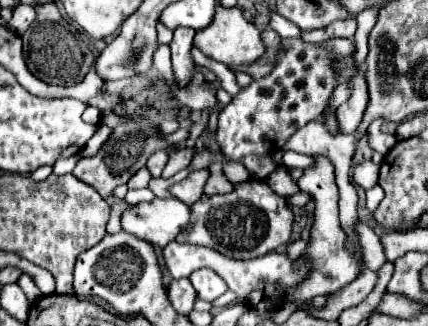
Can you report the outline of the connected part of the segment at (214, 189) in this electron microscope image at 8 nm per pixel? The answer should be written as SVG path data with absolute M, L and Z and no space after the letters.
M222 163L210 165L210 171L212 171L212 175L210 175L210 179L208 179L206 187L204 187L204 193L206 193L206 195L230 193L230 191L234 189L234 183L230 183L230 181L224 177L224 173L222 173Z

